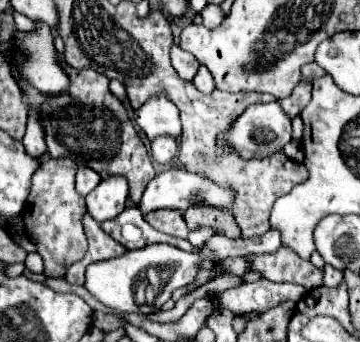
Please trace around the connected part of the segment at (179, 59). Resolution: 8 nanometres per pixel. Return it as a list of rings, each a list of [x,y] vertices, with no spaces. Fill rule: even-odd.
[[[178,43],[172,45],[170,57],[172,57],[172,67],[176,69],[176,73],[182,79],[192,79],[196,75],[196,69],[198,69],[200,63],[194,59],[194,55],[188,55]]]

